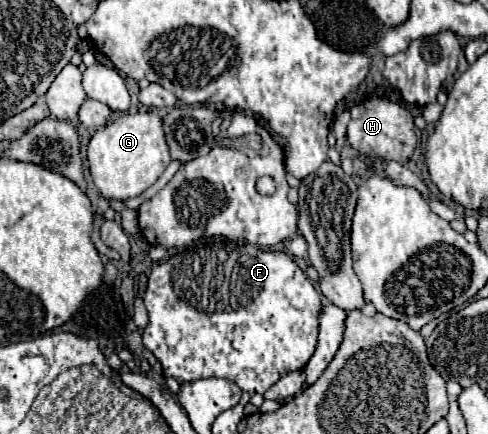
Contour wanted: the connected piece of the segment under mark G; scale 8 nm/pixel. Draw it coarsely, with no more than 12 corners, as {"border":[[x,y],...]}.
{"border":[[160,116],[94,132],[90,176],[106,200],[150,188],[170,164]]}

